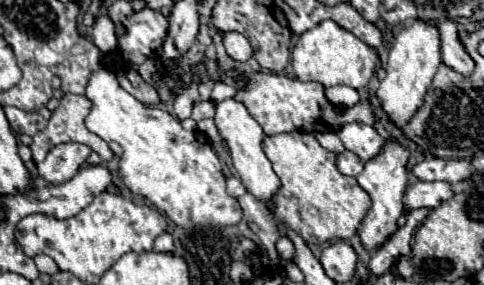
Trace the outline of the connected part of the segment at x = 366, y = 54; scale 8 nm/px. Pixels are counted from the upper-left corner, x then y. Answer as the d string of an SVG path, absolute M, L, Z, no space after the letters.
M325 20L317 24L313 30L307 30L299 36L291 54L291 64L293 64L295 76L303 82L313 80L323 86L345 84L359 90L367 86L367 82L371 80L377 66L377 54L371 46L367 46L349 30L341 28L337 22Z

